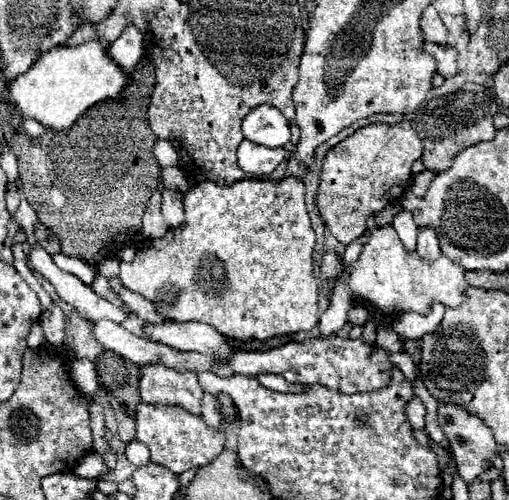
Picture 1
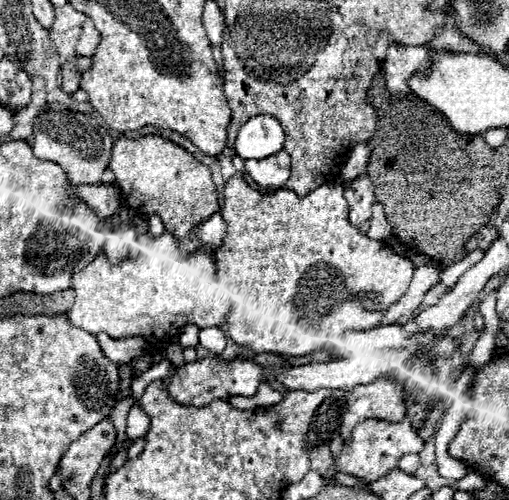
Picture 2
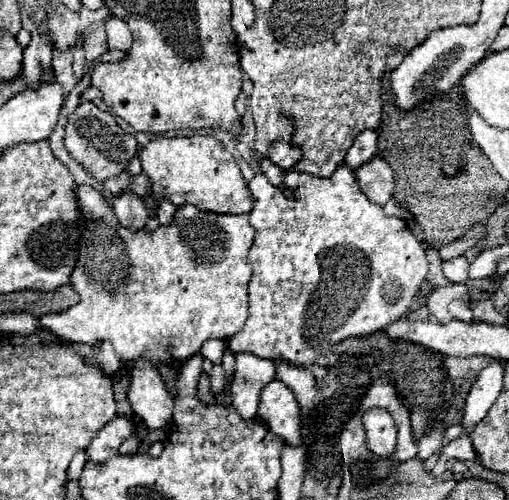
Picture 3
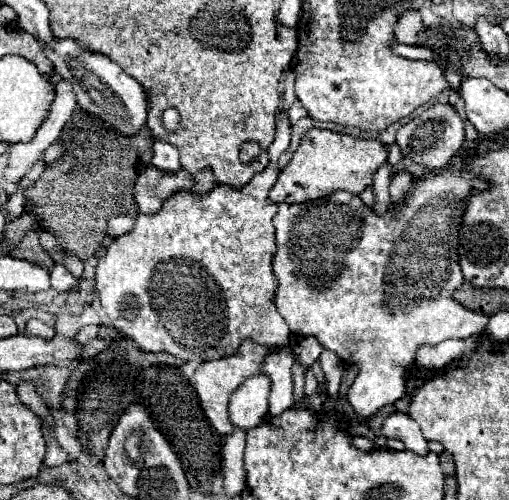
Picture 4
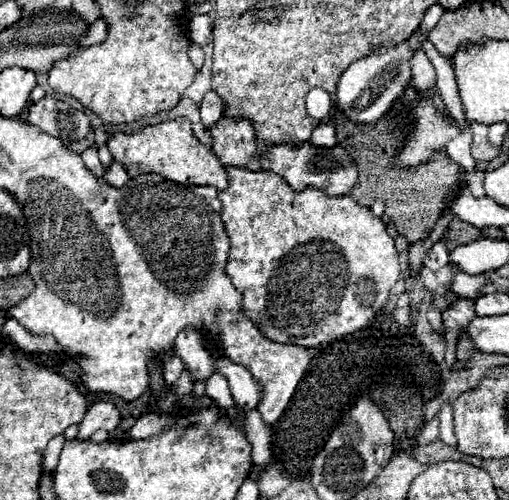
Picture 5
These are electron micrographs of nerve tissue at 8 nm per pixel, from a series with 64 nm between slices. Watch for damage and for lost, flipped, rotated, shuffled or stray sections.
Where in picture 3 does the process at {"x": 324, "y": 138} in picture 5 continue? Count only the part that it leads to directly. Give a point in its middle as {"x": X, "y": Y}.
{"x": 365, "y": 147}

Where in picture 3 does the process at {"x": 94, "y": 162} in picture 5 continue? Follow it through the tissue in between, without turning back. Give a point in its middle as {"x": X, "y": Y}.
{"x": 131, "y": 212}

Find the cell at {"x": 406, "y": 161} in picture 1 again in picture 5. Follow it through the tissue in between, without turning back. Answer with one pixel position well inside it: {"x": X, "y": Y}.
{"x": 171, "y": 149}

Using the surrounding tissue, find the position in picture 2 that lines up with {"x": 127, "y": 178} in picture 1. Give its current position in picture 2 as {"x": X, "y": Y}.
{"x": 402, "y": 182}

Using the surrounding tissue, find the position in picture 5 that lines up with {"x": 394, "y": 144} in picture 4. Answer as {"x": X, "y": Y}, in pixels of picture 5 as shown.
{"x": 97, "y": 133}

